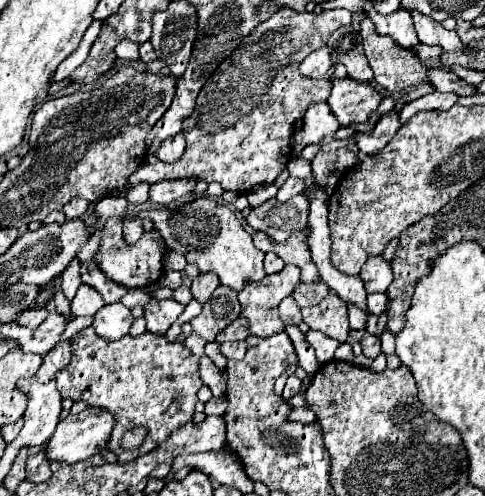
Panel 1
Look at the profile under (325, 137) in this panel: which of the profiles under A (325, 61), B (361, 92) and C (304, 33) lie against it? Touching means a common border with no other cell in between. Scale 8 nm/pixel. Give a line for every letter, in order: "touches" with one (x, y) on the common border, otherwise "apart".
A: apart
B: touches (333, 113)
C: touches (312, 103)

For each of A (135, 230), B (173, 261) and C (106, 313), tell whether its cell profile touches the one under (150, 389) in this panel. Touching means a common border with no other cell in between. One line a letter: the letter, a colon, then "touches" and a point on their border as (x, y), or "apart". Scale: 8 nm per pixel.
A: apart
B: apart
C: touches (106, 339)

